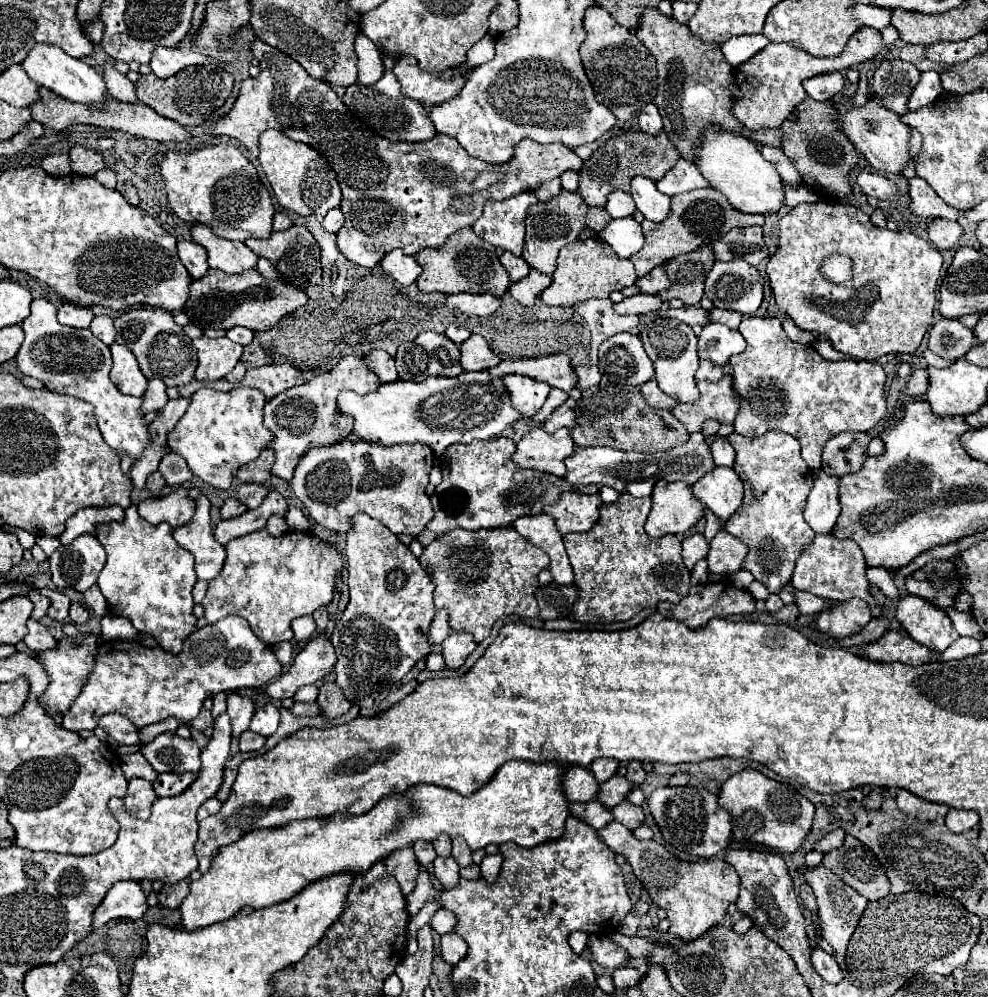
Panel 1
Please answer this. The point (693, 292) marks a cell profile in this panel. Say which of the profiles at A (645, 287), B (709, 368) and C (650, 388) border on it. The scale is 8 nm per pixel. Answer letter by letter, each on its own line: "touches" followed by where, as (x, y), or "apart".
A: touches (668, 279)
B: apart
C: apart

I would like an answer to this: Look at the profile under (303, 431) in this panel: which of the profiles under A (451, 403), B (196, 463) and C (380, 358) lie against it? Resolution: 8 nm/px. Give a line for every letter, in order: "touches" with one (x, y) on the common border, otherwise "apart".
A: touches (356, 393)
B: touches (265, 425)
C: touches (372, 369)

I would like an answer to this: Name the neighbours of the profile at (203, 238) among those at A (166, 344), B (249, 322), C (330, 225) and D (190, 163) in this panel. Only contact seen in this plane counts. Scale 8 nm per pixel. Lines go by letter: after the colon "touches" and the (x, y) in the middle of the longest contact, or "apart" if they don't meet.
A: apart
B: touches (233, 273)
C: apart
D: touches (216, 234)

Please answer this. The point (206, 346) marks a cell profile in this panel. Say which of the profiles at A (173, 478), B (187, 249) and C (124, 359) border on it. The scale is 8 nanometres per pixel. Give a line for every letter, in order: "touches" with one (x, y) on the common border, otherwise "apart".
A: apart
B: apart
C: apart

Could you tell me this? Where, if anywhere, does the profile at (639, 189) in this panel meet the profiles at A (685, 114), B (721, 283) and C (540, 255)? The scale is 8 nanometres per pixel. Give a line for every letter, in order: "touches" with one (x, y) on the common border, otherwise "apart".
A: apart
B: apart
C: apart

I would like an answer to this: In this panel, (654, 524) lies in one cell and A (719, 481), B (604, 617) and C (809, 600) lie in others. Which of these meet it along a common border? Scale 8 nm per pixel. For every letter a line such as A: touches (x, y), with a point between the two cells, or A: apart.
A: touches (697, 497)
B: touches (645, 521)
C: apart

